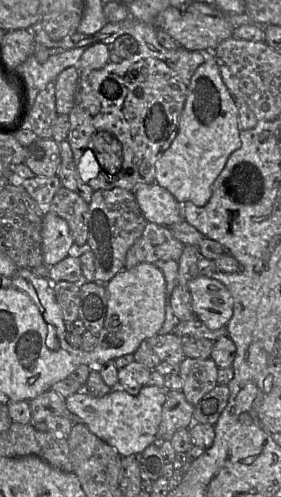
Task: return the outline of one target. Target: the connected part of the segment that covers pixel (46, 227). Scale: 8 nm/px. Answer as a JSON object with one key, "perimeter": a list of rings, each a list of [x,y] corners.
{"perimeter":[[[44,210],[41,227],[41,247],[44,264],[51,267],[75,250],[68,223],[50,210]]]}

